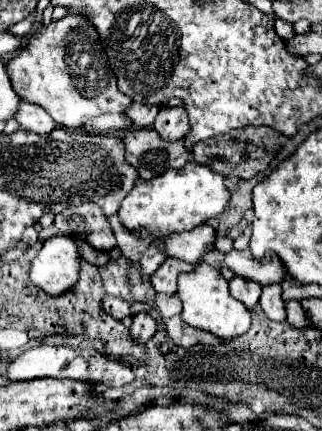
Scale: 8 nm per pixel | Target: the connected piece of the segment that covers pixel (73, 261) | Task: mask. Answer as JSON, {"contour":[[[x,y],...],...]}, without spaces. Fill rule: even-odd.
{"contour":[[[55,236],[45,240],[31,264],[31,282],[51,296],[71,290],[81,272],[81,252],[73,238]]]}

